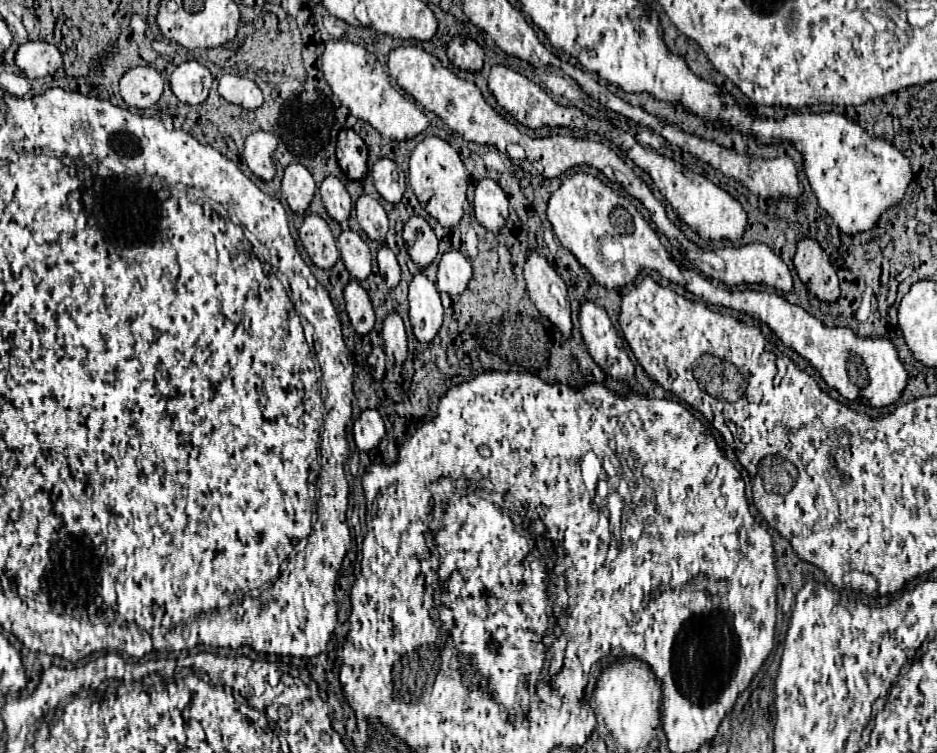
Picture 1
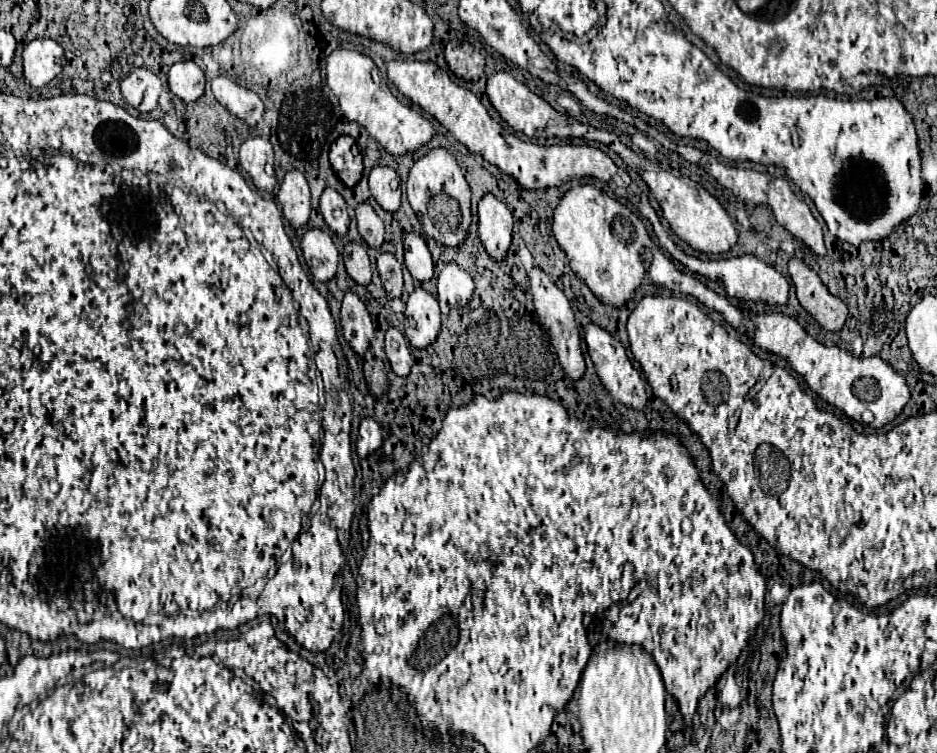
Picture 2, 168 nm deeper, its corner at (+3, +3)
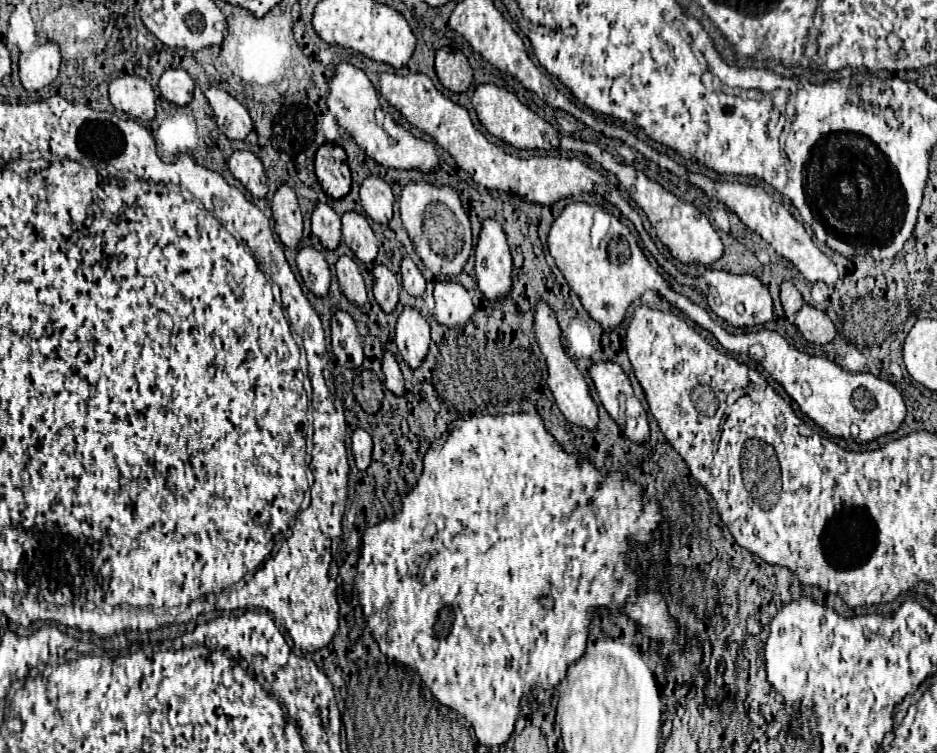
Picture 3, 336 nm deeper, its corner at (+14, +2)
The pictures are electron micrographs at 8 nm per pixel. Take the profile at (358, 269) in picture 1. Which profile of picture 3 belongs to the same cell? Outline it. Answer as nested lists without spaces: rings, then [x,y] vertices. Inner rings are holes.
[[[342,256],[336,264],[336,276],[342,294],[356,306],[362,306],[366,302],[366,286],[362,280],[362,274],[358,270],[358,264],[350,256]]]

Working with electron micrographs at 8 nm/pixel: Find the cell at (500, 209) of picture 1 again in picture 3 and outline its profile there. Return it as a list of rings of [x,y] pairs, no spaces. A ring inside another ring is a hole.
[[[484,220],[476,246],[478,288],[490,302],[500,302],[512,290],[512,254],[496,220]]]

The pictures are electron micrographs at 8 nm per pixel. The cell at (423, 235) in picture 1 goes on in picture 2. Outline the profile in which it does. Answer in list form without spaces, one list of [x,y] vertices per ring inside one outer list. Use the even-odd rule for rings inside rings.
[[[409,231],[403,239],[405,247],[405,267],[417,281],[429,281],[433,277],[433,261],[427,249],[425,237]]]

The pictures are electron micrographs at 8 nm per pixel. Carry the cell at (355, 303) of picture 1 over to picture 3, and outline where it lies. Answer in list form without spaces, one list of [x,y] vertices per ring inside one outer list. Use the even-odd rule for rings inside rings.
[[[338,310],[332,318],[332,350],[340,366],[356,370],[364,362],[360,334],[352,316],[344,310]]]

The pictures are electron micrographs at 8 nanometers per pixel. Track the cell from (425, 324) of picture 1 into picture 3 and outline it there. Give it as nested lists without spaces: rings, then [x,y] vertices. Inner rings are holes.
[[[404,308],[396,324],[396,346],[406,366],[416,370],[422,366],[430,346],[430,326],[416,308]]]

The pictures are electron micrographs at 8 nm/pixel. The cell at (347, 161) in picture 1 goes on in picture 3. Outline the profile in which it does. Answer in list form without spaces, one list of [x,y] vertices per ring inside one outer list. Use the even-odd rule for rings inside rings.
[[[324,144],[316,152],[316,176],[322,190],[338,200],[350,192],[350,168],[346,152],[336,144]]]

